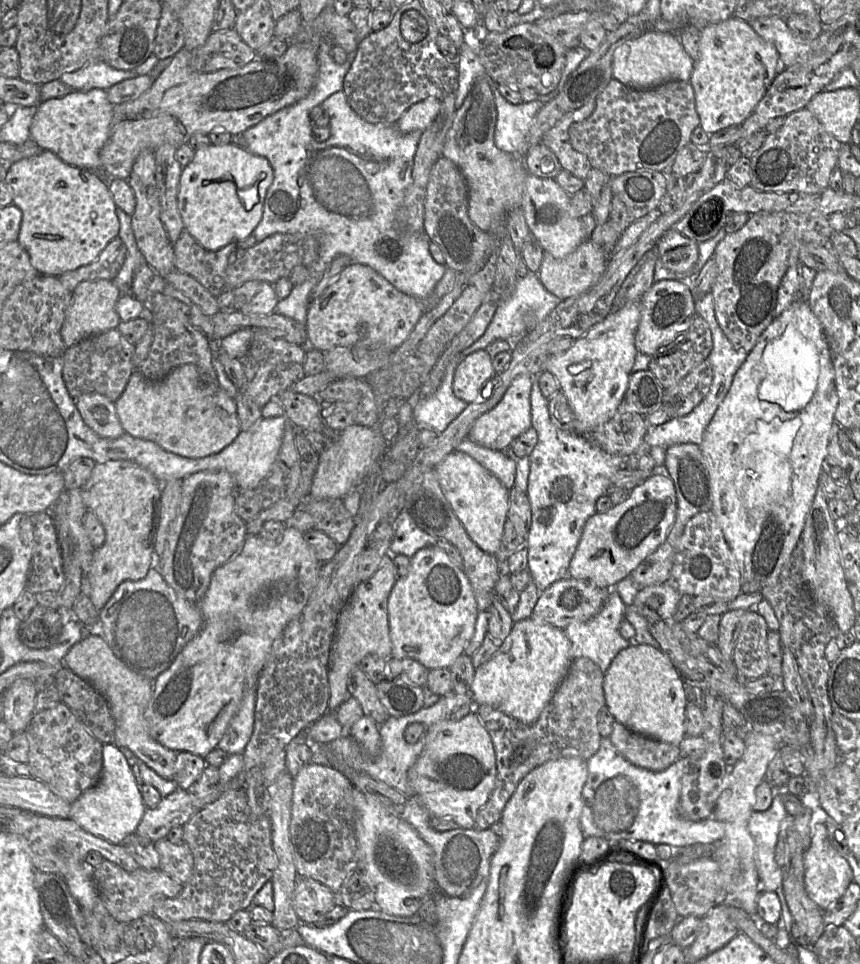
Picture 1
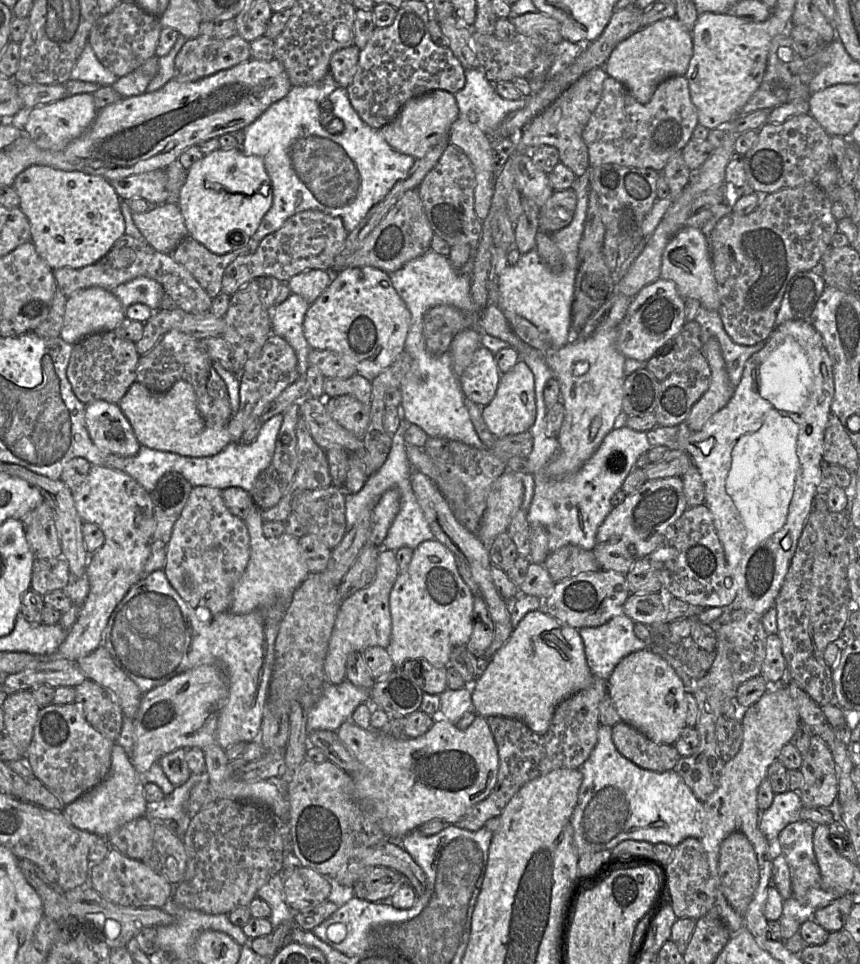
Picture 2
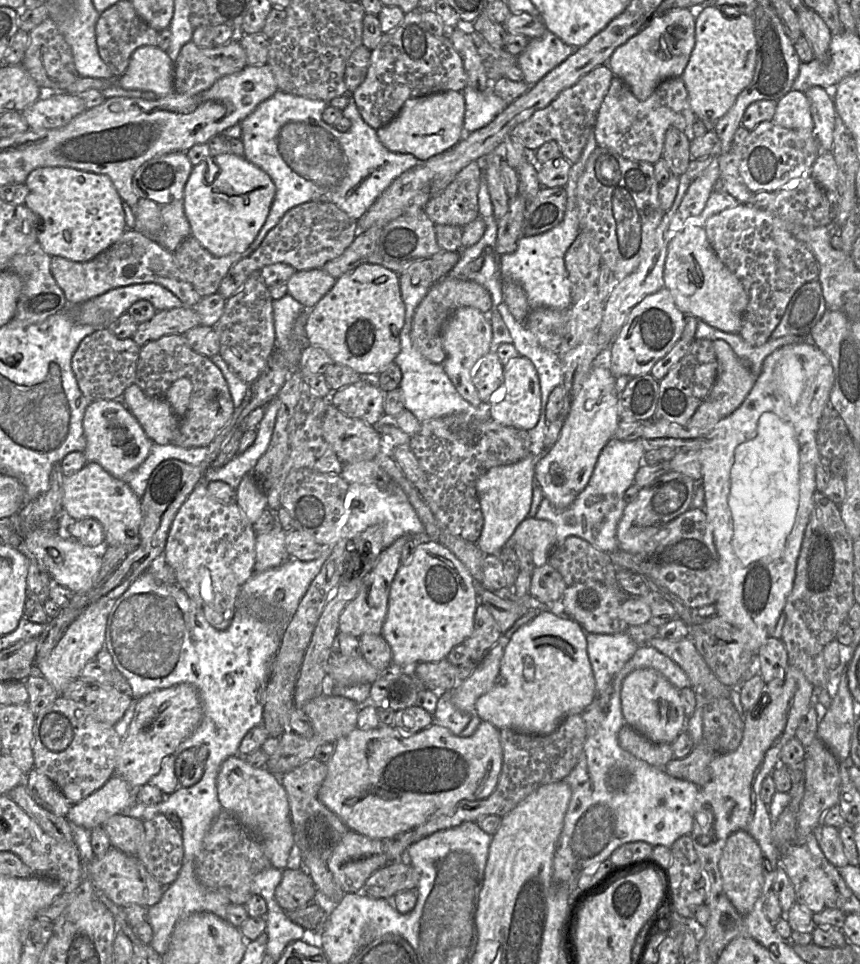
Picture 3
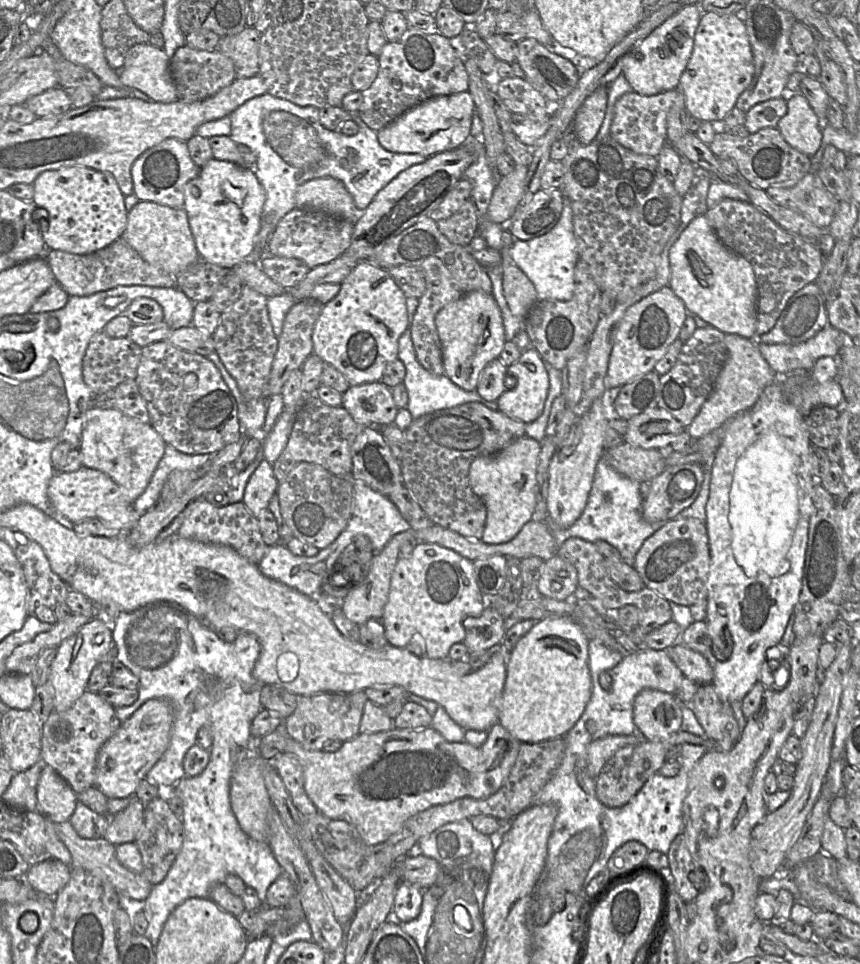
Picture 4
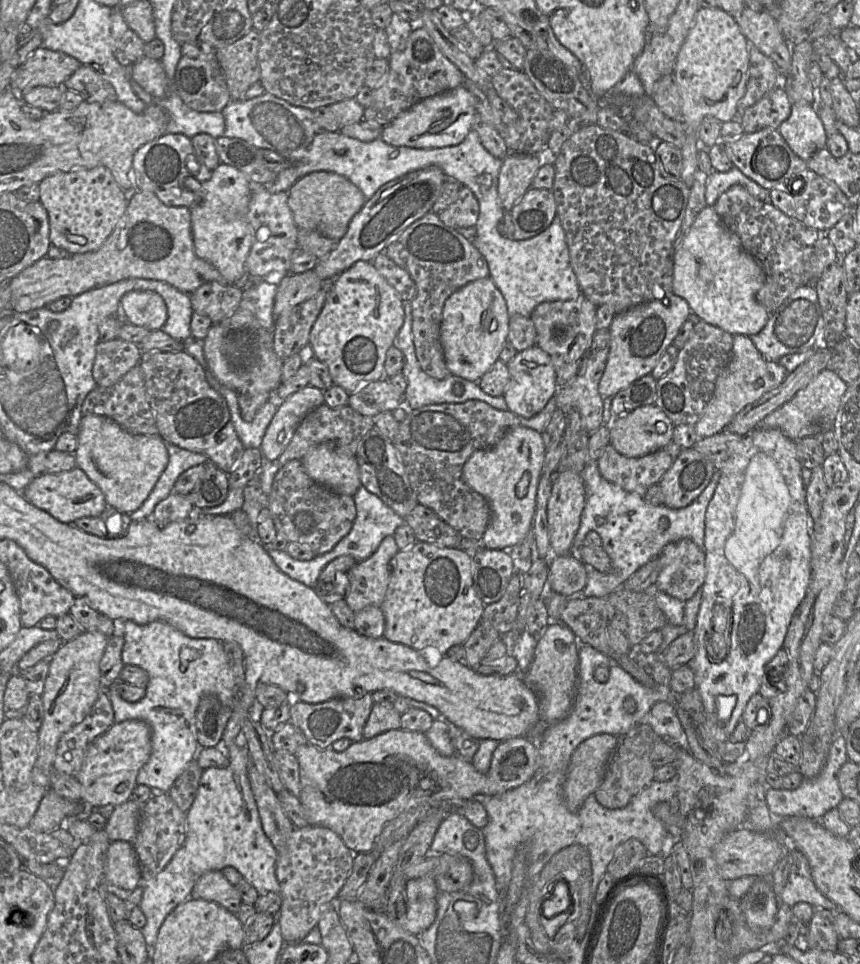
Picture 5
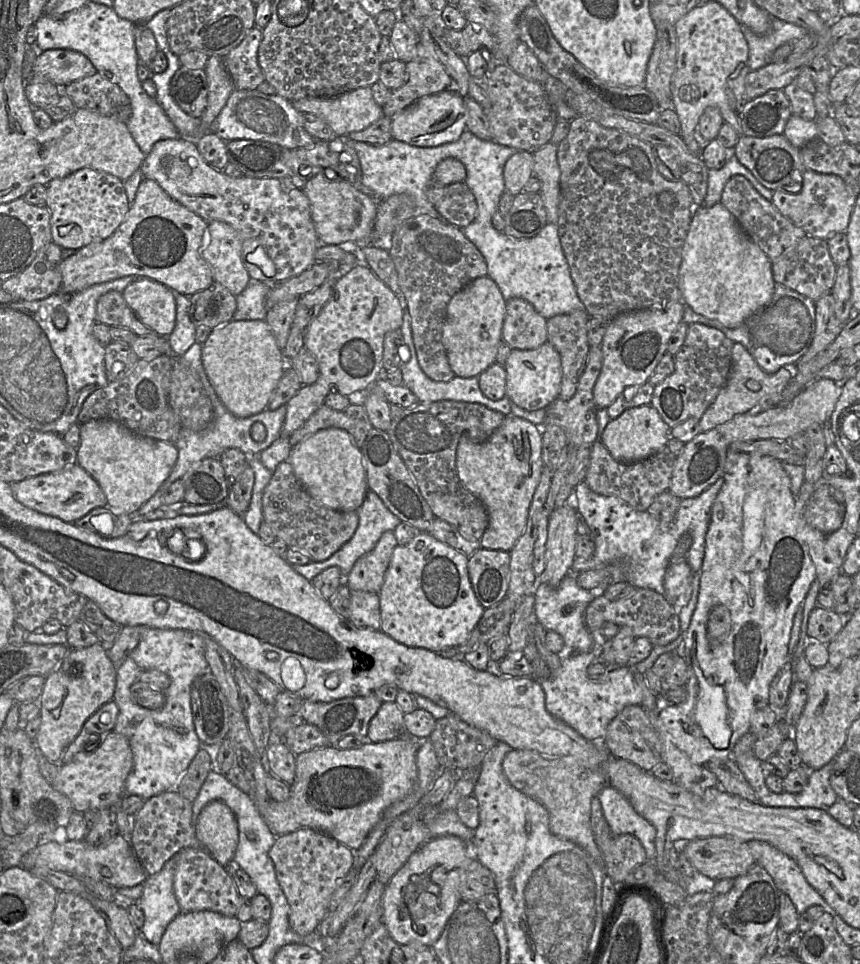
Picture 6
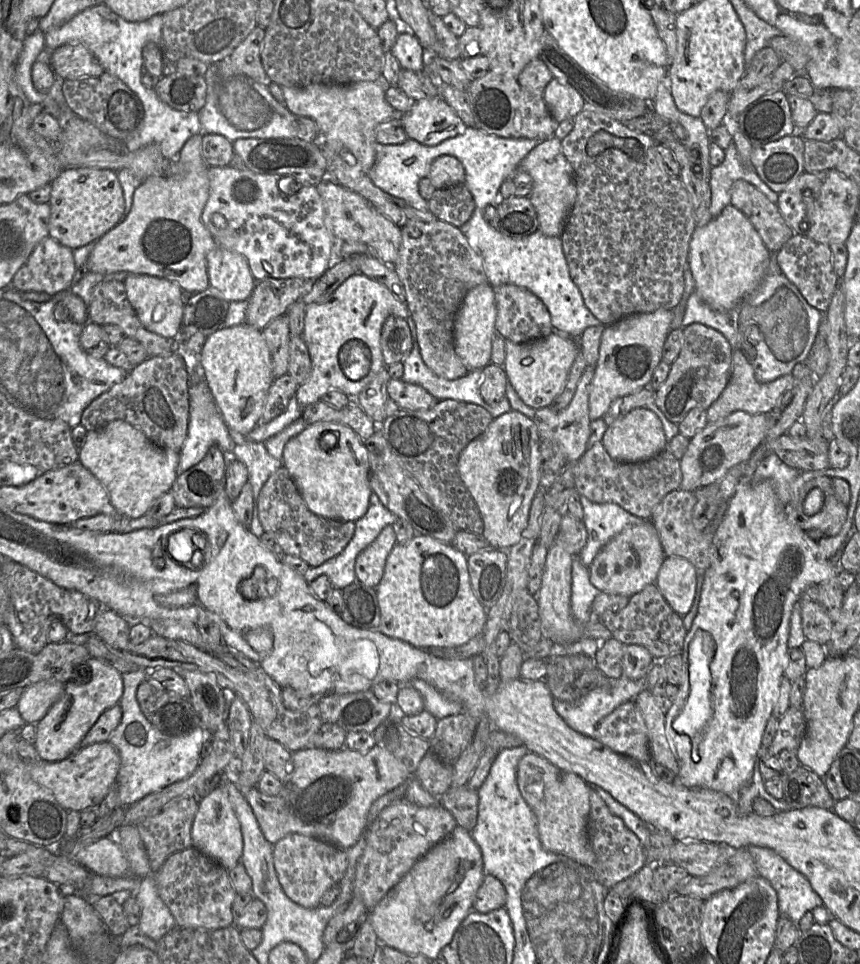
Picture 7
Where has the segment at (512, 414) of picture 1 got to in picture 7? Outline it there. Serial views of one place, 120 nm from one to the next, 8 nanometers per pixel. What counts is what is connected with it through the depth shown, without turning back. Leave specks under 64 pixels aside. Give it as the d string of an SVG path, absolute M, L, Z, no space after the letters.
M557 331L544 338L521 344L505 340L505 348L506 358L503 368L507 380L521 400L536 410L550 406L559 395L579 353L578 340Z

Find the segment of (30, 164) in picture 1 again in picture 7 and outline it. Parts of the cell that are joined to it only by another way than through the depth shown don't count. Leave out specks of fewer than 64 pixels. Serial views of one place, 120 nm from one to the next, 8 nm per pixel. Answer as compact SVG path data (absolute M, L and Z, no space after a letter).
M89 167L66 168L53 180L51 188L49 237L72 250L96 242L123 217L125 202L116 171Z

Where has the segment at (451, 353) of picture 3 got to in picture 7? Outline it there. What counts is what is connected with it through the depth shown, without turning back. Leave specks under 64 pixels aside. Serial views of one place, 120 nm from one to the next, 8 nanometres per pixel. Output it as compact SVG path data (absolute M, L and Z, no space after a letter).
M489 283L470 289L454 320L454 347L468 371L483 369L491 363L492 340L496 333L497 308L493 287Z

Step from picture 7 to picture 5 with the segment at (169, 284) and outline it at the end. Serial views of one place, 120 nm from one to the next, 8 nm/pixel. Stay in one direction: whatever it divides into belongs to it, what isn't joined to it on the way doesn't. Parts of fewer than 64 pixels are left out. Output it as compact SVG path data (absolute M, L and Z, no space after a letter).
M135 291L121 300L121 315L124 321L149 331L163 328L167 321L167 306L156 292Z

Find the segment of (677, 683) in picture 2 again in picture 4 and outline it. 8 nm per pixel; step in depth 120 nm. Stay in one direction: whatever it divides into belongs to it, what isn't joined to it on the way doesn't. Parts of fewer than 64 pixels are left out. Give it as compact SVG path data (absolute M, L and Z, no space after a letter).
M653 689L640 691L634 700L633 721L645 739L659 741L677 733L682 725L682 711L676 694Z

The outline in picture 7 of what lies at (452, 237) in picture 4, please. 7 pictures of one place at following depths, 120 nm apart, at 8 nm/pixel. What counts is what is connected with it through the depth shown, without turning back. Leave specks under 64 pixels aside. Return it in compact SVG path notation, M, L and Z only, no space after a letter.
M464 183L436 189L427 203L437 219L458 228L471 218L475 209L474 198Z

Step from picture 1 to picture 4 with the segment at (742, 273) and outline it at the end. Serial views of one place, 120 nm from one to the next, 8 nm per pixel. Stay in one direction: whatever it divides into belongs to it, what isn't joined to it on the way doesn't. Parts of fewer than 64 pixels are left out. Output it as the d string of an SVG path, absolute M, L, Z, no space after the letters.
M724 199L708 209L705 216L719 240L752 265L758 289L756 337L768 333L775 326L789 299L807 284L817 280L825 258L817 242L806 241L802 236L786 231L750 202Z

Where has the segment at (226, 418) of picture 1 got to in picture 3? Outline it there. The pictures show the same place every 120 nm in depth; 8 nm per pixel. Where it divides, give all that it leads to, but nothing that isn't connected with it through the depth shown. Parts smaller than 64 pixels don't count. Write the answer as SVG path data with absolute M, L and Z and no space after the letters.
M180 378L171 385L163 398L149 397L136 384L132 384L119 400L122 400L137 419L153 444L169 445L175 444L177 440L178 425L188 409L191 393L191 381L188 378Z

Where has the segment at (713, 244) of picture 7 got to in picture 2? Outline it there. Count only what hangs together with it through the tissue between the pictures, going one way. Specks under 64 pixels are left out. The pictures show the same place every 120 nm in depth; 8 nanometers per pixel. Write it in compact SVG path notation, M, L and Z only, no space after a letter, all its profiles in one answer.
M683 227L670 240L662 255L660 277L675 283L682 298L696 299L701 303L702 307L718 312L720 300L713 272L709 241L701 229Z

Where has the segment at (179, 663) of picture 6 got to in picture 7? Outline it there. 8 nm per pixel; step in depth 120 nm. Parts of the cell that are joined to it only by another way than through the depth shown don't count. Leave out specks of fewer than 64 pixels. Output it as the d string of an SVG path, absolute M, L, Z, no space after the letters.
M139 668L122 674L123 694L119 701L122 717L108 738L120 755L120 769L116 782L118 783L118 805L121 806L130 806L148 794L185 779L194 772L201 761L201 748L205 741L205 731L202 727L195 727L186 736L166 735L141 711L136 692L138 686L147 679L149 671Z

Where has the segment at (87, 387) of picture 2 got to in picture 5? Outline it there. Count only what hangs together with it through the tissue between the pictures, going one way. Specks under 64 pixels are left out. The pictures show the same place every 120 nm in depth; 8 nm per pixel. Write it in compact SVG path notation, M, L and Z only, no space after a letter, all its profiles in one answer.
M101 341L92 368L97 387L109 387L139 364L142 357L140 346L122 341Z

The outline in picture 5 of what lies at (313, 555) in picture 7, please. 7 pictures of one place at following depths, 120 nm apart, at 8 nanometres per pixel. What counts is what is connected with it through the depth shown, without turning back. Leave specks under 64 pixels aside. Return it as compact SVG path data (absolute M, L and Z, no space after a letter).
M291 460L279 468L268 495L267 508L272 515L277 532L282 533L289 542L307 545L315 556L332 550L350 532L356 517L356 506L353 497L335 493L316 483L306 473L301 460Z

